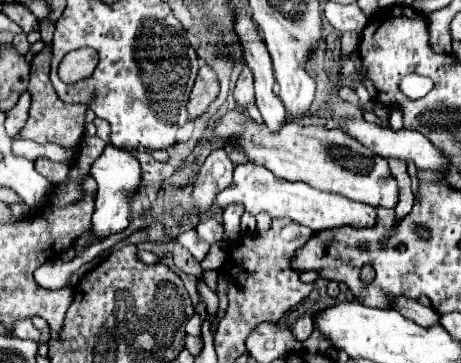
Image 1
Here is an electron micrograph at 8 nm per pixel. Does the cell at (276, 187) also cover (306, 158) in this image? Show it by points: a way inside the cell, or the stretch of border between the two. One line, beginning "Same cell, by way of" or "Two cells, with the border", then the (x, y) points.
Two cells, with the border (255, 164), (269, 168), (272, 174), (278, 178), (283, 178), (290, 182), (300, 181), (309, 184), (312, 188), (316, 188), (316, 190), (346, 196)

